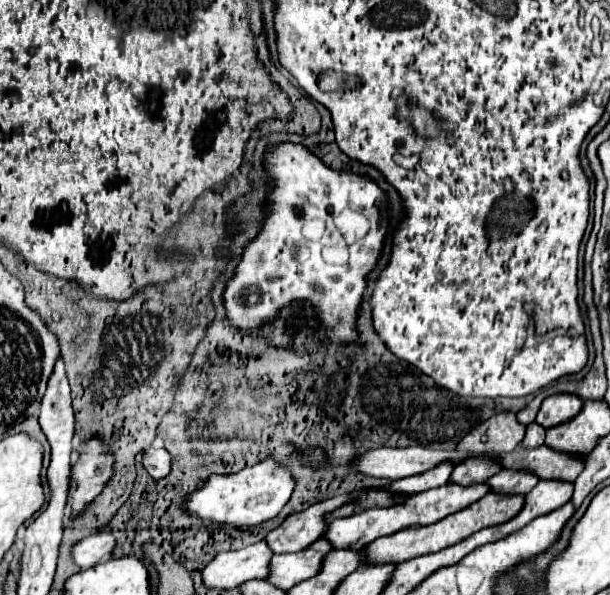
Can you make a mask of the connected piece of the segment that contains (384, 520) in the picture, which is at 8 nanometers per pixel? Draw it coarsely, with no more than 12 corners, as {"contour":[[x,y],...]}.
{"contour":[[438,486],[390,508],[328,524],[334,548],[366,546],[402,528],[434,524],[490,492]]}

